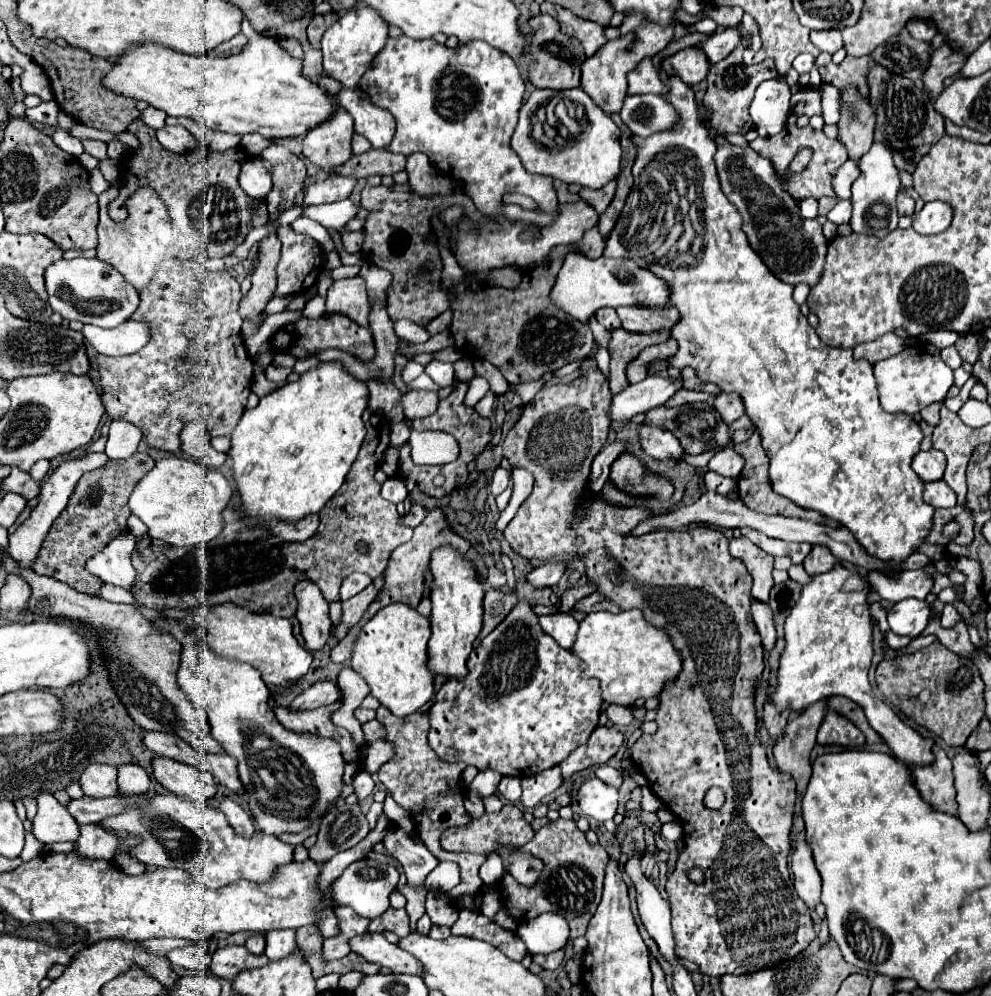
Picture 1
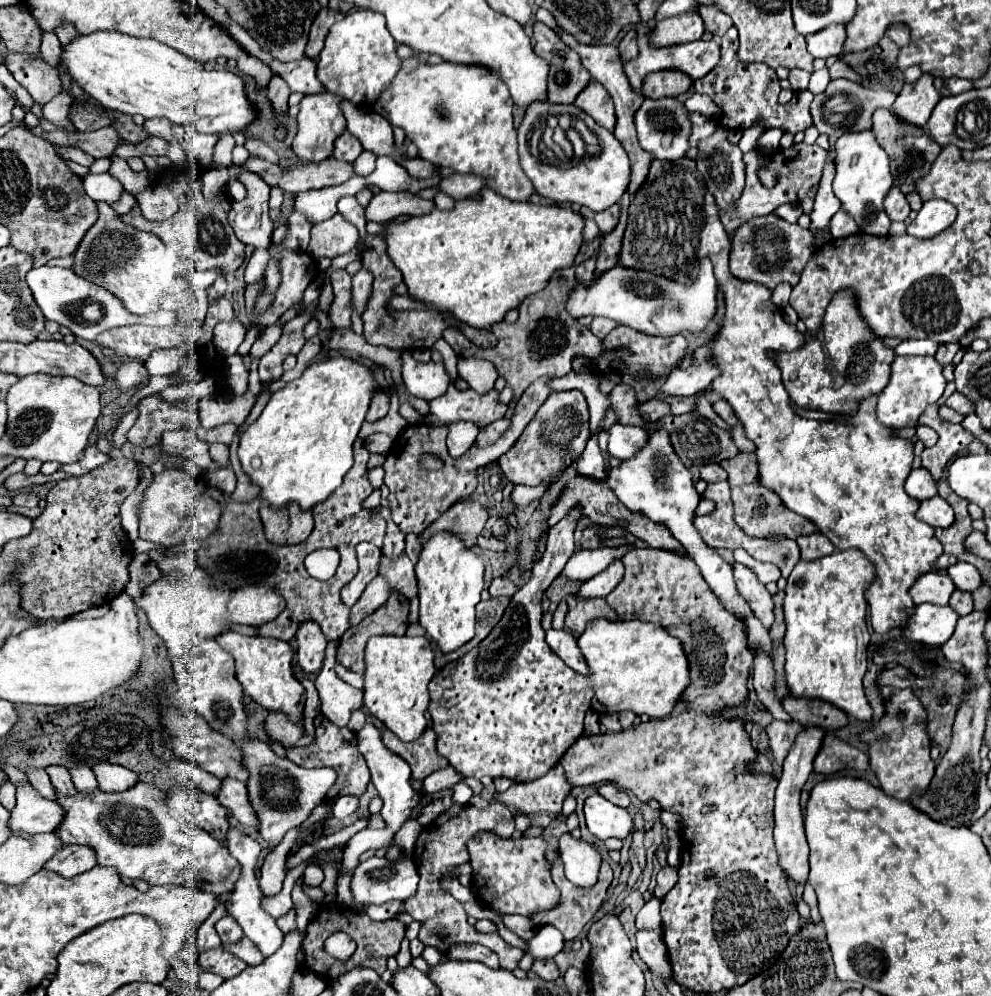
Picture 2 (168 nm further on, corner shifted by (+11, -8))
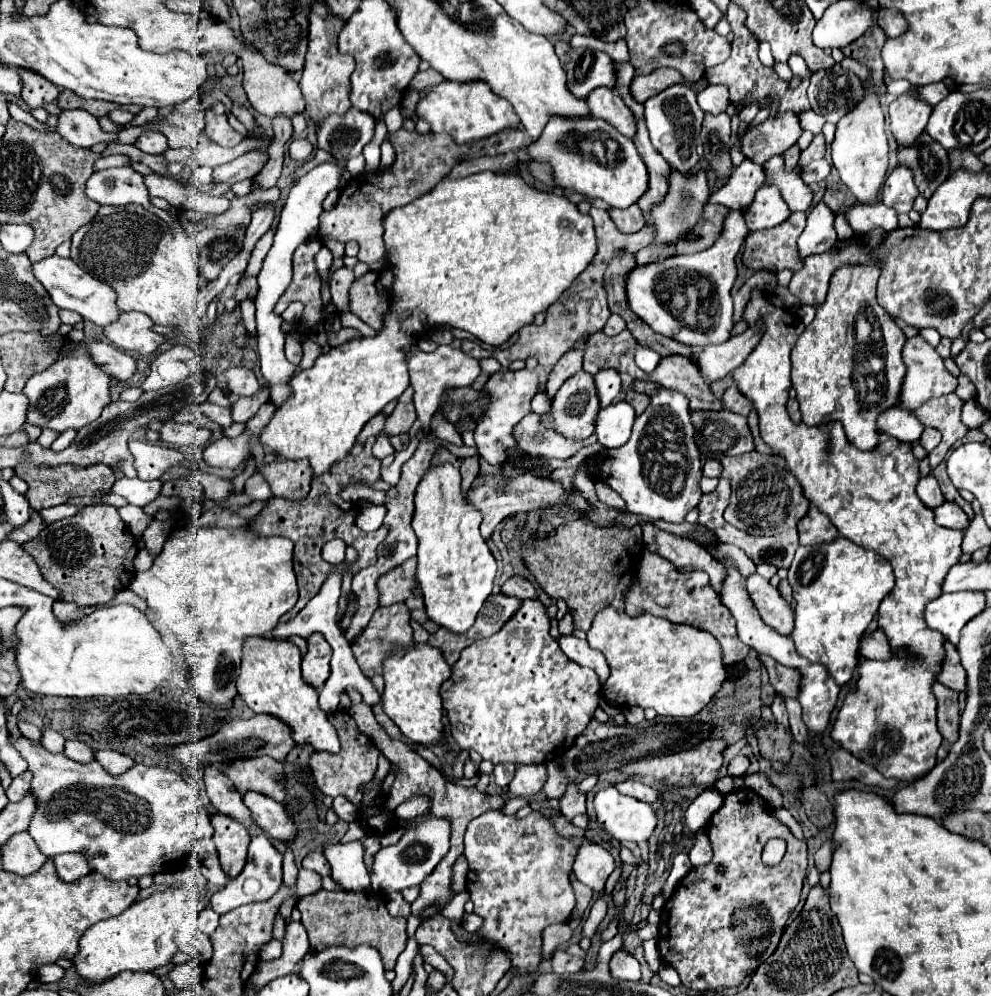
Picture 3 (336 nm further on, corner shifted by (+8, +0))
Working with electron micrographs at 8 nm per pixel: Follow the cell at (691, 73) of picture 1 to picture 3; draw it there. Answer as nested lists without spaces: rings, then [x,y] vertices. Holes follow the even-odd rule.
[[[655,69],[649,75],[635,75],[631,83],[631,93],[639,103],[645,103],[649,97],[681,81],[683,81],[683,75],[679,75],[679,71],[675,69]]]

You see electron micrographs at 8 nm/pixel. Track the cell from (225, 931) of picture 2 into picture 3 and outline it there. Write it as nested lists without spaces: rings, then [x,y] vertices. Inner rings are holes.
[[[205,907],[201,913],[199,913],[199,929],[207,935],[211,935],[217,927],[219,927],[219,913],[215,913],[211,907]]]

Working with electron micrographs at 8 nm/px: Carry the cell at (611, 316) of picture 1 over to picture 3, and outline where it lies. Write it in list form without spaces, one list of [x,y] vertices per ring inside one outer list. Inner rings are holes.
[[[611,315],[603,327],[603,333],[605,335],[617,335],[625,329],[625,321],[619,317],[619,315]]]

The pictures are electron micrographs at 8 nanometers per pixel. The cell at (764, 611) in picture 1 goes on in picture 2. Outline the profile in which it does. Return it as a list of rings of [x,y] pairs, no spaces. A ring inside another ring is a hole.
[[[754,655],[754,673],[752,673],[752,685],[758,695],[758,701],[770,711],[774,719],[792,721],[792,717],[782,709],[780,699],[774,693],[774,667],[772,659],[768,655]]]

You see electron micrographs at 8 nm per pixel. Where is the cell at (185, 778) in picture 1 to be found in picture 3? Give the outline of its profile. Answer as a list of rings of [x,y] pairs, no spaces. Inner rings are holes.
[[[209,813],[211,825],[215,829],[213,841],[219,851],[219,861],[223,871],[233,879],[241,873],[247,861],[247,845],[251,835],[247,833],[245,825],[231,819],[223,813]]]

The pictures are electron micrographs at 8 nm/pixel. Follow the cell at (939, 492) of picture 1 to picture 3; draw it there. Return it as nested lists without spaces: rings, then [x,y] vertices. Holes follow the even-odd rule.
[[[951,501],[941,503],[939,507],[935,507],[935,523],[939,523],[941,527],[951,527],[951,529],[967,529],[969,519],[963,513],[963,509]]]

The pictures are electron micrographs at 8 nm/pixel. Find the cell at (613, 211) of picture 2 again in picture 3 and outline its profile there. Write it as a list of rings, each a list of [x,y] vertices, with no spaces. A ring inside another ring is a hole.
[[[631,205],[627,209],[609,209],[607,211],[615,223],[615,227],[619,227],[619,231],[623,233],[635,233],[645,225],[643,213],[639,211],[637,205]]]

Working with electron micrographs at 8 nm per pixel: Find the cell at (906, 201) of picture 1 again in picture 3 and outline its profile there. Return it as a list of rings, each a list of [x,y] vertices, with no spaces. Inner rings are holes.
[[[897,165],[883,185],[883,205],[893,207],[897,215],[909,213],[917,195],[913,173],[905,165]]]

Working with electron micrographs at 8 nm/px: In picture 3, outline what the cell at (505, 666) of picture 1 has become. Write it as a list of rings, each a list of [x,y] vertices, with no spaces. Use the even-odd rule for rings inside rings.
[[[523,599],[519,611],[491,637],[479,639],[475,643],[471,643],[469,647],[463,649],[459,661],[451,667],[451,677],[441,685],[441,699],[443,699],[443,707],[447,711],[447,719],[449,719],[449,731],[453,741],[459,745],[459,749],[465,751],[477,751],[485,761],[491,761],[493,765],[497,763],[513,763],[513,765],[543,765],[549,761],[559,759],[577,739],[577,735],[587,727],[587,723],[593,719],[593,711],[599,705],[599,677],[595,675],[595,671],[577,665],[575,661],[567,659],[567,655],[563,655],[563,651],[559,651],[559,643],[549,635],[549,615],[547,615],[547,607],[539,601],[539,599]]]

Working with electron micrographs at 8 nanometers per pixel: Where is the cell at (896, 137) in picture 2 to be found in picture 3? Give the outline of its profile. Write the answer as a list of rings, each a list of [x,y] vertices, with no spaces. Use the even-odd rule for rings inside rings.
[[[927,133],[919,135],[917,145],[897,147],[899,165],[905,165],[913,171],[915,185],[919,193],[929,199],[933,191],[949,177],[949,157],[941,143],[935,143]]]

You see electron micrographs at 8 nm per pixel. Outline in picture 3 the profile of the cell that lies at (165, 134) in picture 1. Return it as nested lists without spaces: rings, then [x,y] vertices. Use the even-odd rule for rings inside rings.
[[[145,129],[139,135],[139,139],[135,141],[135,147],[141,149],[141,151],[145,151],[145,153],[163,153],[167,149],[167,139],[159,131]]]

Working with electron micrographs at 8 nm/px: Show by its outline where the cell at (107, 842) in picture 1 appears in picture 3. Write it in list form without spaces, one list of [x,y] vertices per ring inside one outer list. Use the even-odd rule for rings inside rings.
[[[75,853],[57,855],[57,857],[53,857],[53,863],[55,863],[59,877],[67,883],[75,881],[75,879],[79,879],[91,871],[87,867],[87,859],[83,859],[83,855],[75,855]]]

